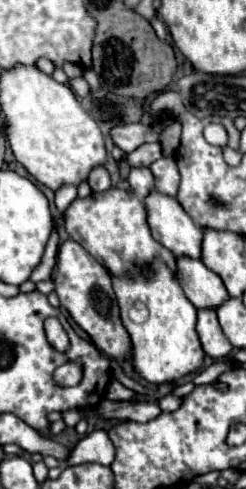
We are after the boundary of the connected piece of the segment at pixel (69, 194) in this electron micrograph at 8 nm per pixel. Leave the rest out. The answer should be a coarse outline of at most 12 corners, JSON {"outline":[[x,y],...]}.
{"outline":[[62,187],[54,199],[58,213],[64,215],[74,199],[76,187]]}

